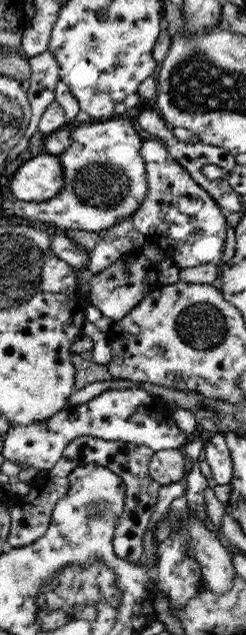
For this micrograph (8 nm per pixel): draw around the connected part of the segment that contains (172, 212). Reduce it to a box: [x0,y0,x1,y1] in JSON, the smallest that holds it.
[134,140,227,269]

